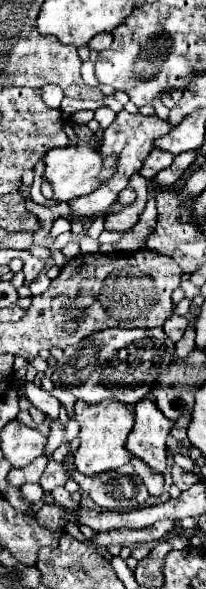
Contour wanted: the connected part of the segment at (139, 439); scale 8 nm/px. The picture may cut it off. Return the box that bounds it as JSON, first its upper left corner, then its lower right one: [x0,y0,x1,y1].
[127,399,173,473]

